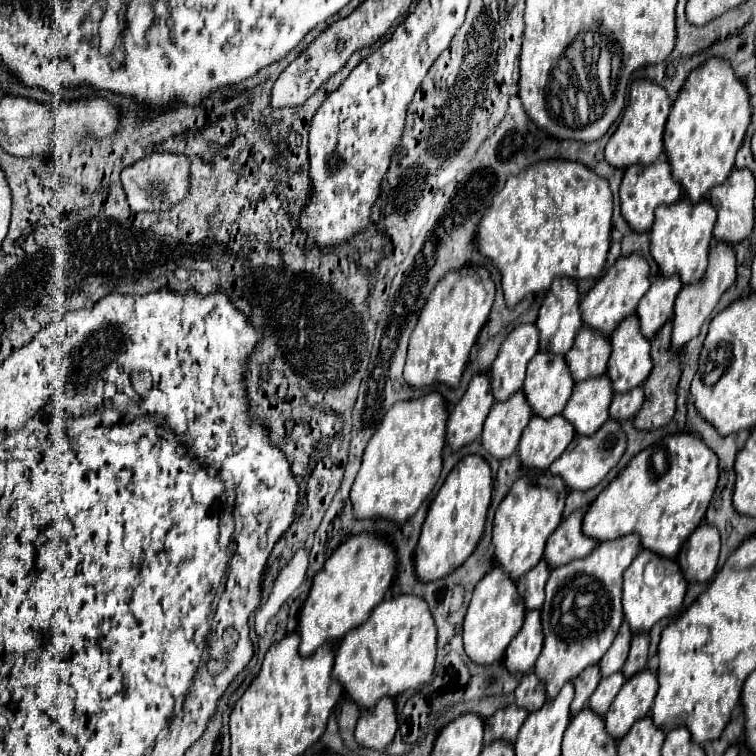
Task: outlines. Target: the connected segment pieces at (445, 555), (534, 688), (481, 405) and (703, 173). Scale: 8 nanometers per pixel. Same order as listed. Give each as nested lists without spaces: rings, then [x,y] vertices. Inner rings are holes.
[[[479,455],[463,457],[447,475],[443,487],[433,499],[427,519],[421,529],[421,537],[415,549],[415,575],[423,581],[437,581],[453,573],[475,551],[483,529],[491,501],[493,477],[489,463]]]
[[[525,673],[515,689],[515,705],[523,707],[527,711],[537,711],[545,703],[545,689],[543,683],[537,679],[537,675]]]
[[[475,375],[447,421],[447,443],[453,451],[459,451],[481,435],[493,403],[495,397],[491,393],[489,377]]]
[[[709,59],[689,73],[667,117],[663,141],[671,173],[693,203],[699,203],[711,187],[723,183],[733,171],[735,153],[743,143],[751,111],[747,87],[733,75],[725,59]]]

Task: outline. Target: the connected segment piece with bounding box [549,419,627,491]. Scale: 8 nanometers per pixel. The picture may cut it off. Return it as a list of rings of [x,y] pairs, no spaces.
[[[609,419],[607,423],[601,425],[601,429],[595,435],[575,435],[575,439],[569,443],[569,447],[551,463],[549,471],[551,475],[557,475],[565,481],[565,485],[569,489],[591,489],[597,483],[601,483],[605,479],[605,475],[619,463],[623,451],[625,451],[627,439],[625,433],[621,431],[621,425],[613,419]]]

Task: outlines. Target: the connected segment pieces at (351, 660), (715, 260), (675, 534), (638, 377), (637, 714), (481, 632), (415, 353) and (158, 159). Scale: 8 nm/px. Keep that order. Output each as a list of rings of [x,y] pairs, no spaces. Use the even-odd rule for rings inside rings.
[[[393,595],[381,601],[373,609],[373,615],[361,627],[357,627],[357,631],[349,631],[347,639],[341,639],[335,653],[333,677],[343,685],[347,697],[355,705],[359,705],[361,709],[371,709],[383,697],[397,697],[407,689],[429,683],[435,669],[435,645],[437,629],[433,617],[429,615],[429,607],[425,607],[425,601],[417,599],[415,595]]]
[[[717,243],[709,251],[709,267],[705,271],[705,277],[699,283],[683,285],[681,287],[681,295],[677,295],[675,317],[673,317],[673,339],[671,339],[673,351],[679,353],[693,337],[699,335],[703,321],[711,315],[711,311],[719,303],[721,295],[733,285],[733,281],[735,281],[735,253],[733,253],[731,245]]]
[[[677,433],[663,437],[639,451],[597,495],[583,515],[583,533],[599,543],[635,533],[643,549],[665,559],[675,559],[683,543],[705,519],[719,479],[717,465],[717,455],[697,435]]]
[[[637,315],[623,319],[617,331],[611,335],[611,357],[607,363],[607,375],[615,393],[631,391],[639,387],[653,367],[649,359],[649,341],[639,331]]]
[[[647,669],[627,679],[605,715],[607,733],[613,739],[621,739],[637,719],[643,719],[649,713],[657,689],[657,675]]]
[[[495,565],[475,587],[473,599],[469,603],[465,623],[463,623],[463,645],[471,661],[479,665],[491,665],[501,661],[507,645],[519,633],[525,619],[525,603],[517,595],[515,581],[511,581],[499,565]]]
[[[465,267],[451,271],[437,287],[431,291],[419,323],[409,339],[405,381],[411,387],[429,387],[433,383],[445,383],[447,387],[459,387],[463,369],[469,361],[471,347],[475,345],[479,331],[489,319],[489,309],[493,305],[495,285],[483,267]]]
[[[153,153],[129,165],[121,173],[121,181],[127,193],[131,211],[133,213],[169,211],[175,203],[183,201],[189,195],[189,185],[191,185],[189,167],[191,167],[191,159],[187,155],[177,155],[177,153]]]

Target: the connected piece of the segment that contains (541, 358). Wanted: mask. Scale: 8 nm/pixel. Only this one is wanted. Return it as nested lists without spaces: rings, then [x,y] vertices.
[[[537,353],[527,365],[523,393],[539,417],[553,417],[563,411],[573,391],[573,377],[563,355]]]

